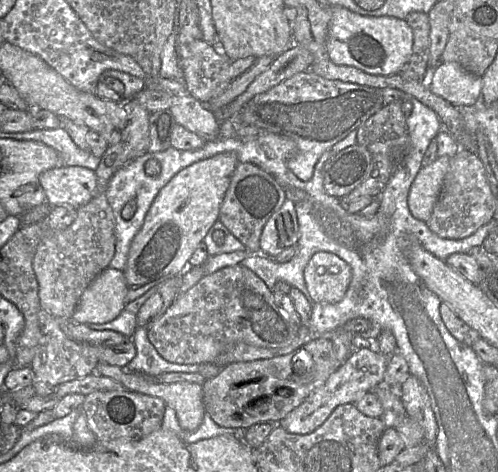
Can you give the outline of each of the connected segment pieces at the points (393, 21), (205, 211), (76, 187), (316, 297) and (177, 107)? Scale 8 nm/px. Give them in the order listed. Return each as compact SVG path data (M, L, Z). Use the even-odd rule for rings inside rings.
M338 5L326 8L329 12L326 49L331 62L373 75L399 74L410 58L413 46L413 32L405 19L363 16Z
M223 152L180 170L159 191L141 229L131 242L126 268L126 303L131 302L161 281L181 276L197 246L218 220L220 206L238 164L234 152Z
M80 166L56 167L40 174L39 182L50 207L71 205L76 209L96 193L95 171Z
M331 252L315 253L304 269L304 279L312 302L335 304L346 295L352 268Z
M172 95L169 112L177 124L205 141L216 139L220 135L220 122L214 113L191 95Z

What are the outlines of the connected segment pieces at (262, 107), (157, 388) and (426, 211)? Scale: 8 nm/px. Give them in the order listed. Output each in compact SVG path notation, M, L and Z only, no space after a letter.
M306 70L255 96L236 116L246 125L292 139L297 151L287 166L300 180L308 181L320 157L383 105L382 89L329 80Z
M99 362L95 372L121 382L127 389L159 397L172 407L181 427L195 431L203 421L205 406L203 385L196 383L156 383L148 381L141 373L130 372L125 367Z
M438 156L417 173L408 193L407 204L411 215L427 222L438 200L451 157Z

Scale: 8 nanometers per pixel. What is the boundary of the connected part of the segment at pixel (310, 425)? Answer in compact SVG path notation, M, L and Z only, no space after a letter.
M374 347L357 348L323 385L316 388L300 406L277 424L292 434L304 435L313 432L328 419L338 406L356 403L367 392L373 391L377 386L384 386L389 357L379 353Z

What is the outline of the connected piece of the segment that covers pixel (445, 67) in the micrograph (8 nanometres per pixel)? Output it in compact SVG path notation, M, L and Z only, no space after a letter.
M440 62L430 71L426 86L455 107L474 104L481 97L482 76L465 70L456 62Z

